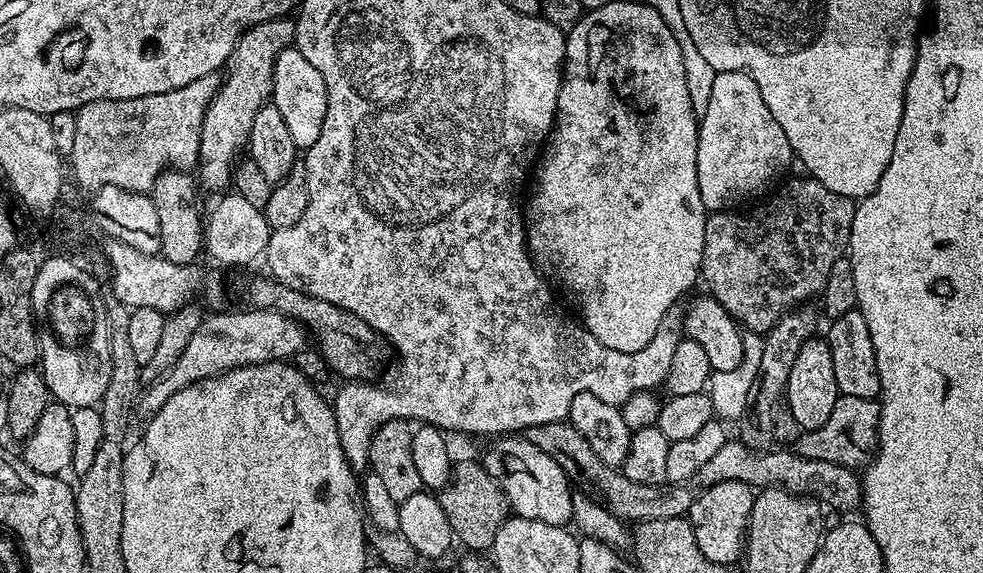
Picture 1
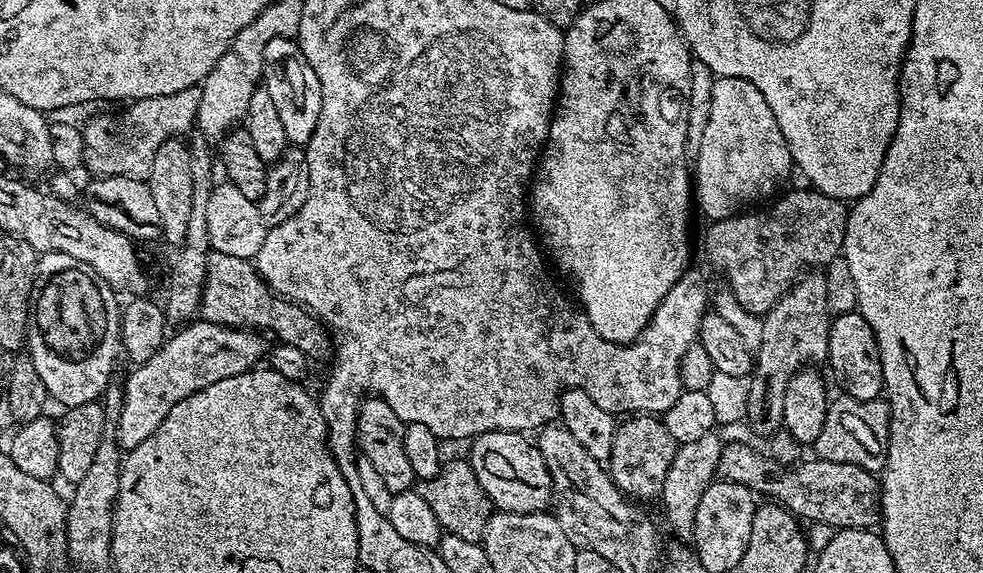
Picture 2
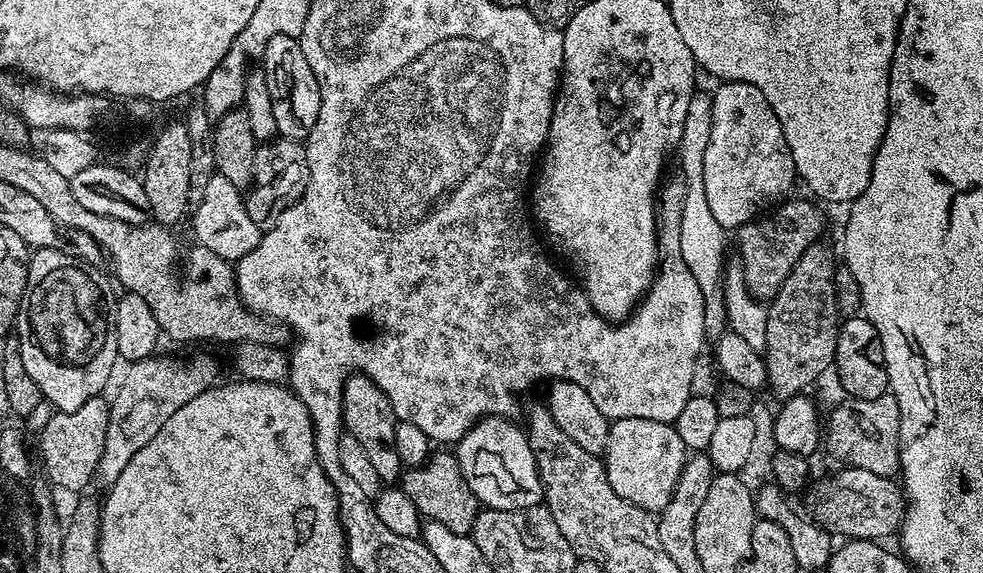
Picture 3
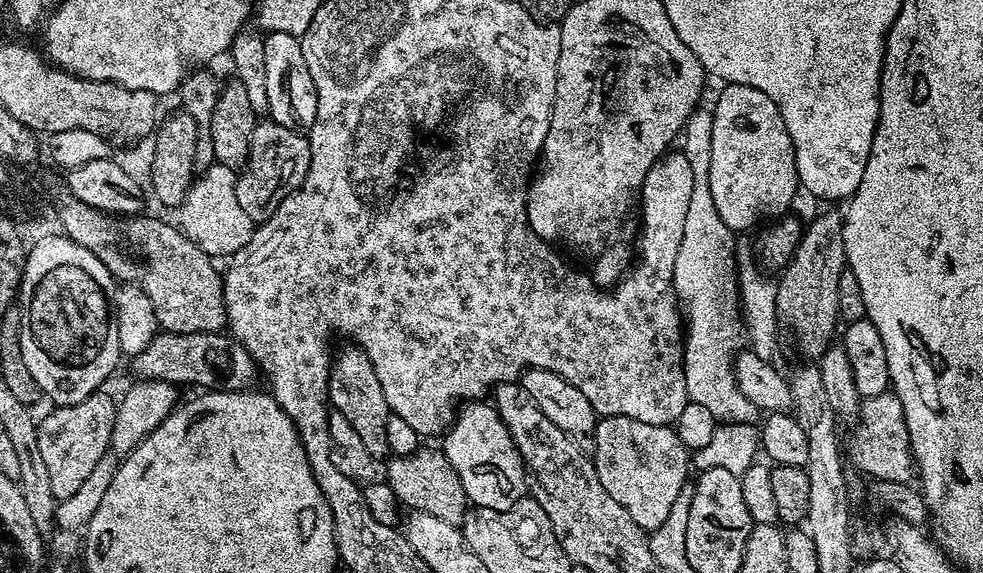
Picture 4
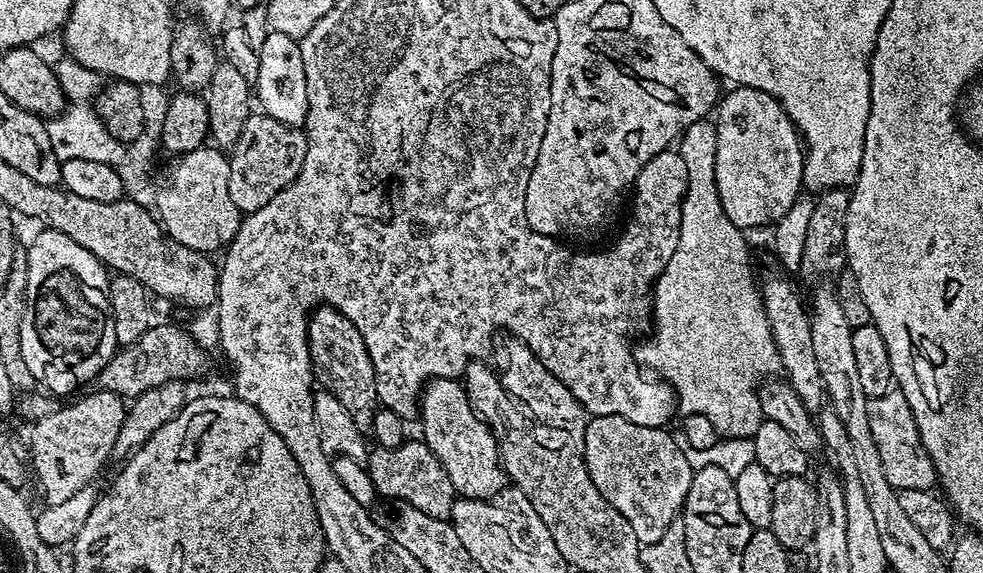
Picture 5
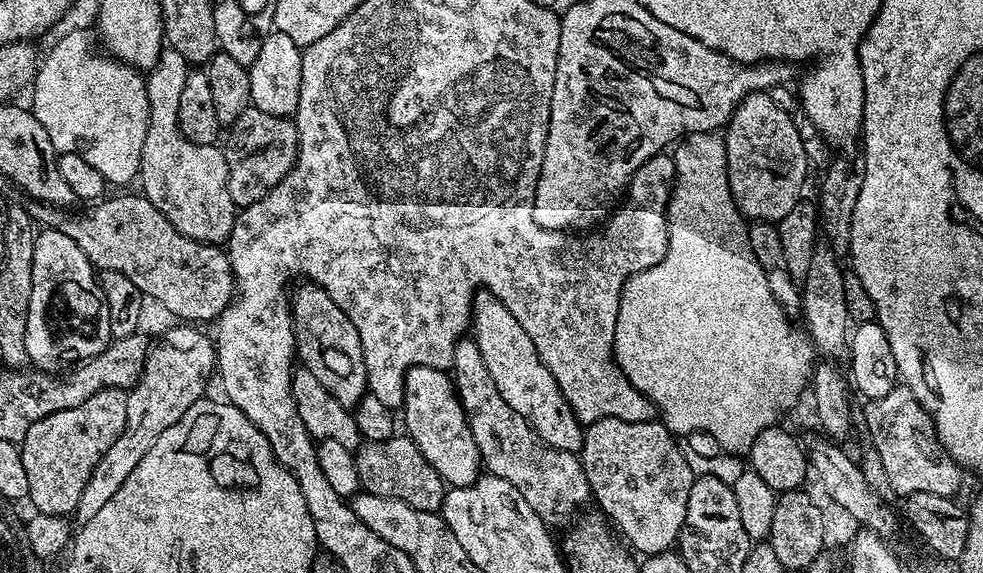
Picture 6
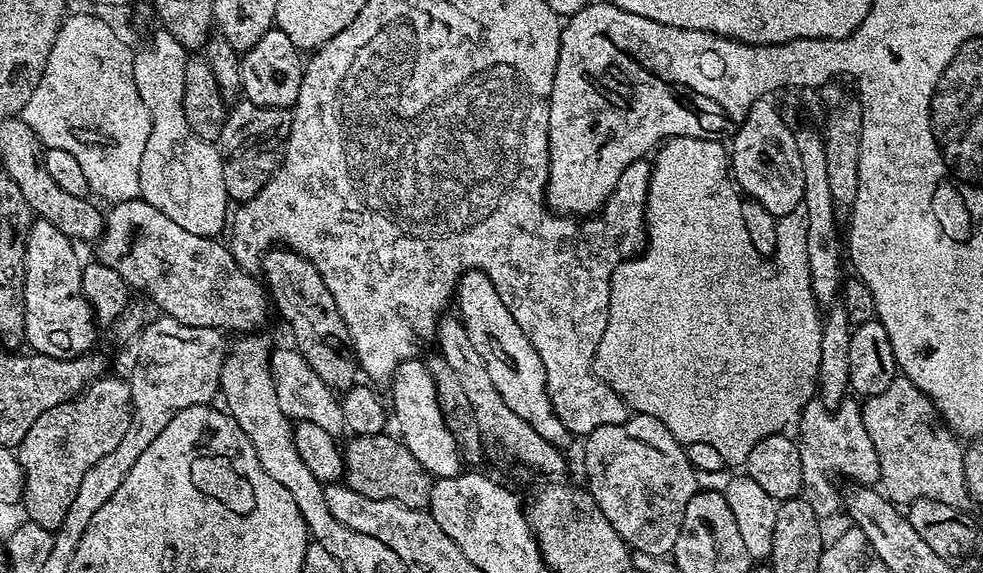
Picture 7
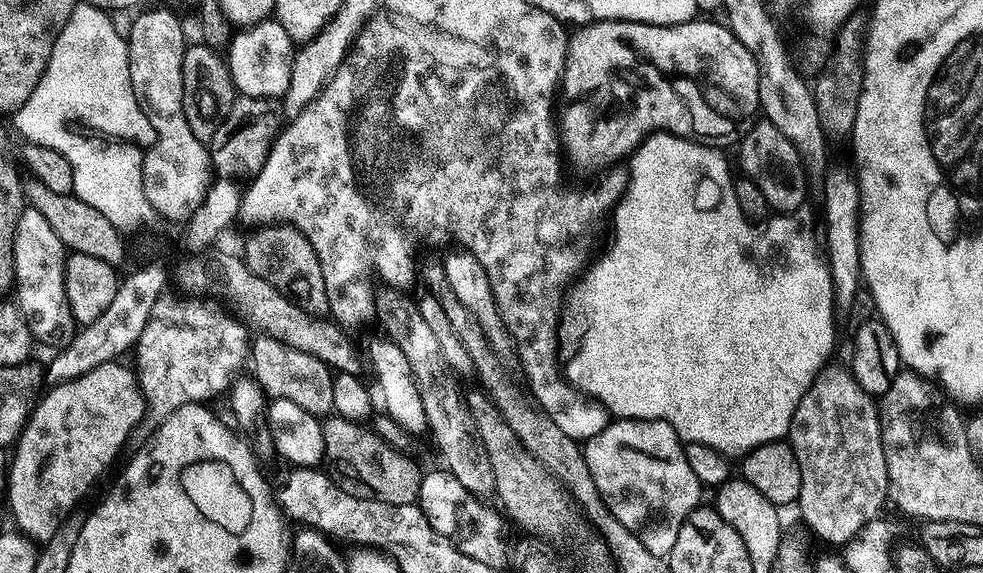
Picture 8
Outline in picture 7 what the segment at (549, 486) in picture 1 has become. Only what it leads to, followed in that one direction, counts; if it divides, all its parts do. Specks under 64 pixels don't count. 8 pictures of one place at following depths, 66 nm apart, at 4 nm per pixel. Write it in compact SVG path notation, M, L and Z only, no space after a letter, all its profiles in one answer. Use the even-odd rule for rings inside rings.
M417 358L402 362L391 378L391 388L390 412L394 417L394 424L400 427L399 439L403 440L410 454L414 454L418 462L422 462L424 469L433 478L450 478L460 475L462 471L460 448L446 426L444 415L438 406L436 387L432 381L432 375L428 373L425 361Z

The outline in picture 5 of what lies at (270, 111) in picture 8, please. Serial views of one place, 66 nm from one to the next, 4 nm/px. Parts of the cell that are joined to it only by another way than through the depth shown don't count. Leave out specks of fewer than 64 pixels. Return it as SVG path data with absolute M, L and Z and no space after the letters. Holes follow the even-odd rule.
M252 114L246 118L241 137L228 156L230 166L230 199L242 214L255 214L274 198L286 186L290 186L298 178L302 170L302 162L306 162L306 138L303 127L292 128L286 122L278 122L278 118L270 118L263 114Z

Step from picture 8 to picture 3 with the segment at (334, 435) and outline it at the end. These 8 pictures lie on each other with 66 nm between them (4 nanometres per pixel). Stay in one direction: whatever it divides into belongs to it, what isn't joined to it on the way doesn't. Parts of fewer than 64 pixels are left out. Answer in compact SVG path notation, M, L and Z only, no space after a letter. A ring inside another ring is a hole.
M448 450L438 452L427 464L419 468L408 468L402 476L402 487L410 502L414 502L416 509L428 520L442 522L446 530L454 530L454 534L467 536L482 511L480 499L476 497L474 490L470 490L455 455Z

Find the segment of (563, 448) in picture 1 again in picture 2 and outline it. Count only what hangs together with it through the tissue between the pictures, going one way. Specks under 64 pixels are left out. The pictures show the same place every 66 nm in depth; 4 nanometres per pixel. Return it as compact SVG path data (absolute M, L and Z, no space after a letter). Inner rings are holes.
M725 443L720 449L717 477L746 486L754 494L761 497L764 495L769 501L783 504L801 521L829 524L832 530L875 529L881 523L879 479L862 466L819 458L804 458L799 464L785 466L773 460L771 455L761 452L755 452L748 444Z

